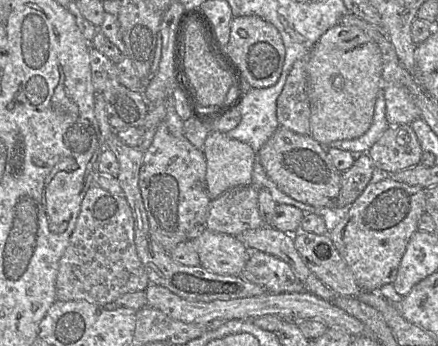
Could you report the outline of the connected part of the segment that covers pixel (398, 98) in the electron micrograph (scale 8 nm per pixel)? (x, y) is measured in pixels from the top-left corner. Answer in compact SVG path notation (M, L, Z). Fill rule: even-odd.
M397 86L384 88L386 119L389 126L410 125L420 118L420 110L406 94Z

